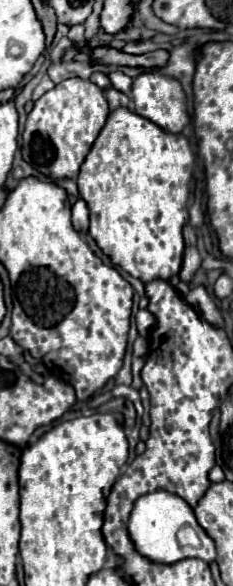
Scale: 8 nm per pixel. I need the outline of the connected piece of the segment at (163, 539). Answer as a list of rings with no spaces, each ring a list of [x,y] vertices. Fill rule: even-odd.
[[[151,491],[151,493],[145,493],[141,495],[135,503],[133,503],[133,511],[129,515],[129,521],[127,521],[127,533],[135,545],[135,551],[139,555],[143,555],[145,559],[153,561],[153,563],[167,563],[167,565],[173,565],[179,561],[179,557],[187,557],[187,559],[193,559],[193,557],[201,557],[203,561],[211,563],[215,561],[217,553],[215,553],[215,543],[213,539],[203,531],[203,527],[199,527],[197,519],[195,519],[195,513],[193,509],[187,505],[187,501],[183,501],[179,495],[175,493],[169,493],[169,491]],[[183,525],[191,525],[199,539],[201,539],[201,547],[195,549],[195,547],[179,547],[177,545],[177,531],[183,527]]]

